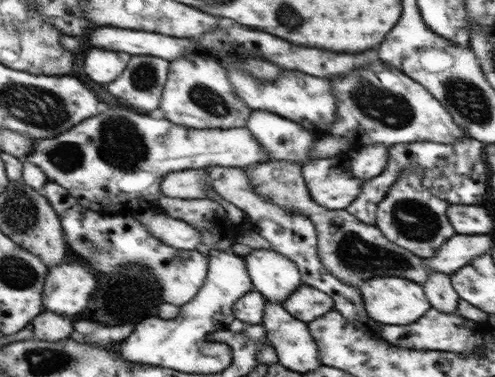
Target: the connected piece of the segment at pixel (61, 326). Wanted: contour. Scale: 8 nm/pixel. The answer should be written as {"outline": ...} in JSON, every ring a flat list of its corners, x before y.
{"outline":[[43,311,40,318,31,323,34,327,33,338,46,342,68,339,73,331,74,320,71,316]]}

